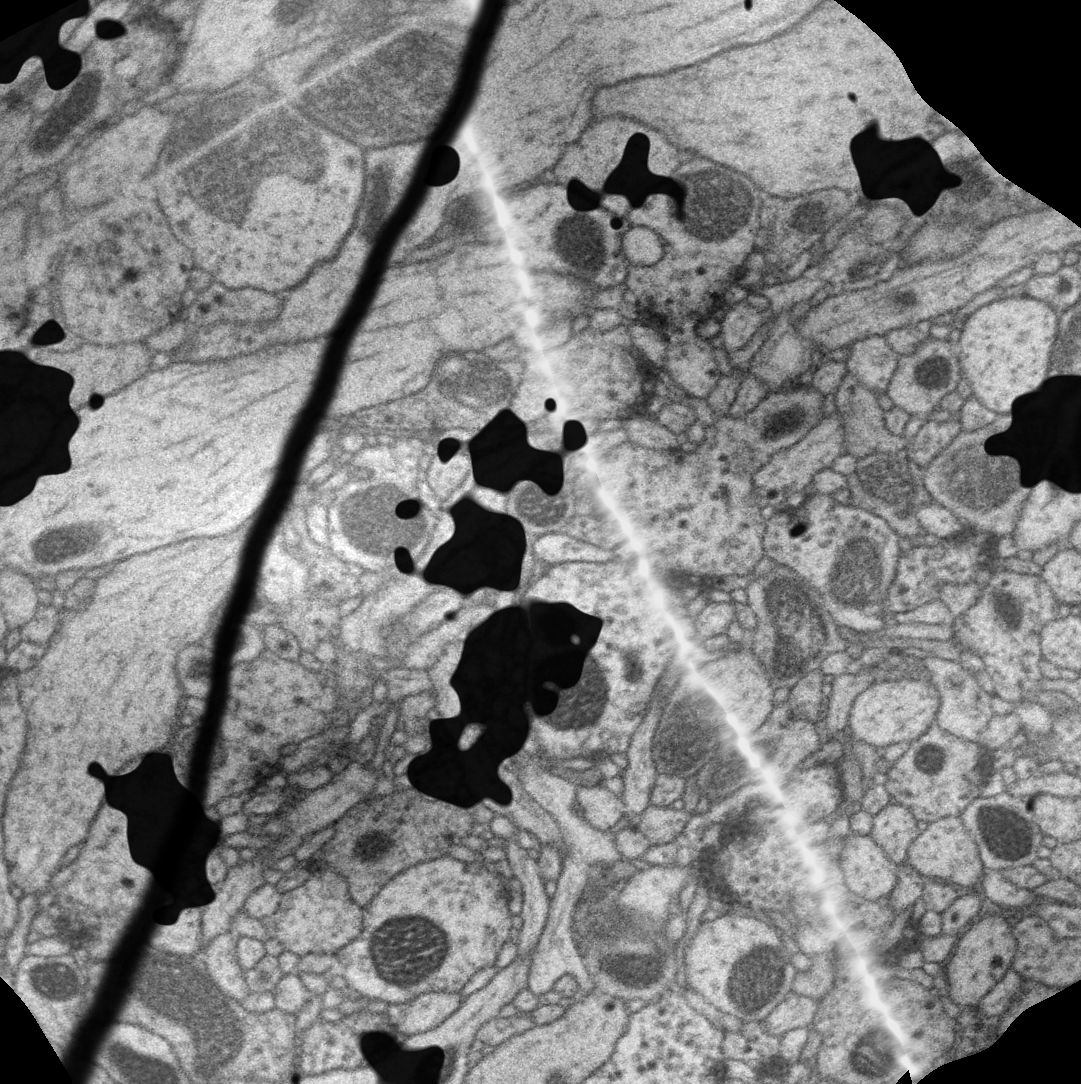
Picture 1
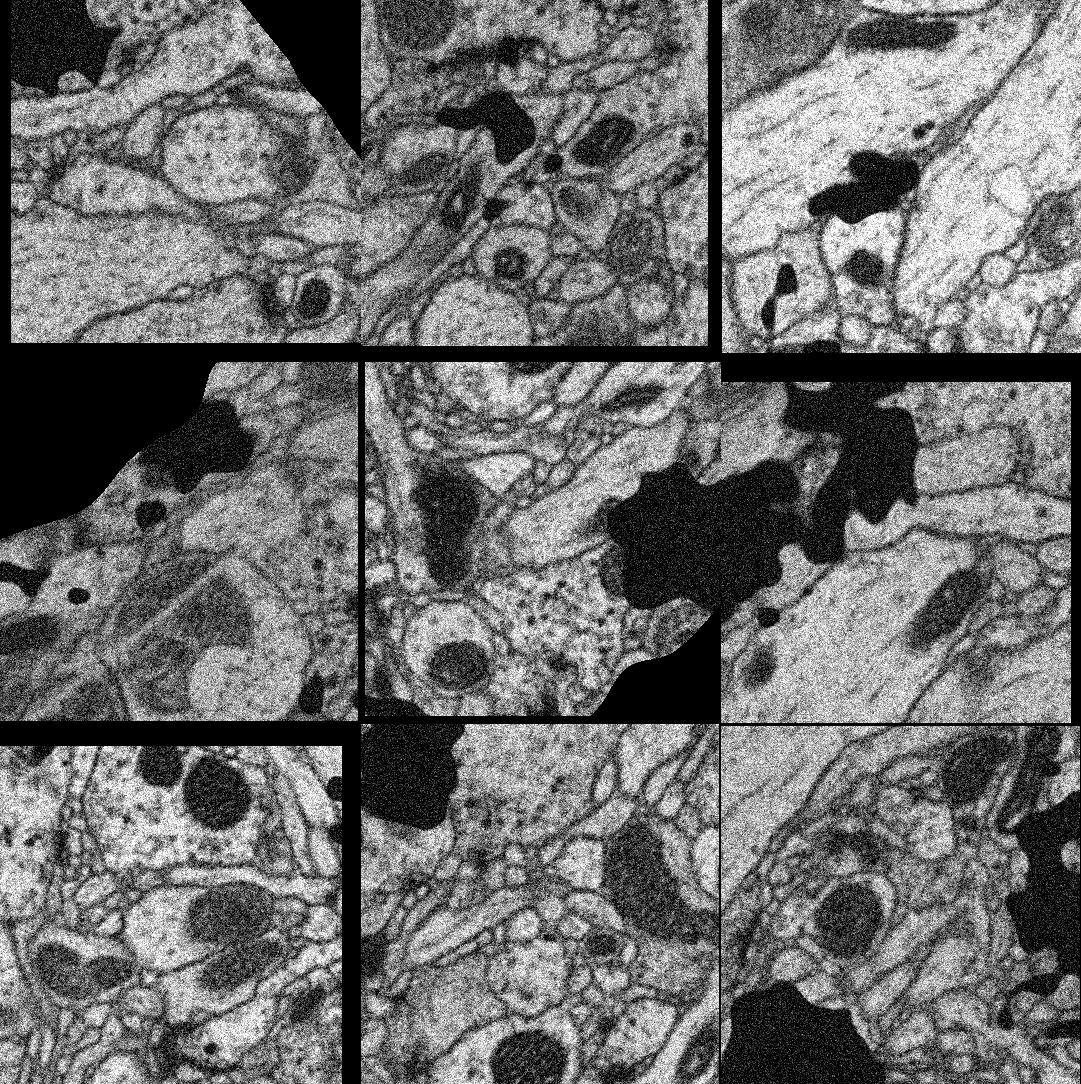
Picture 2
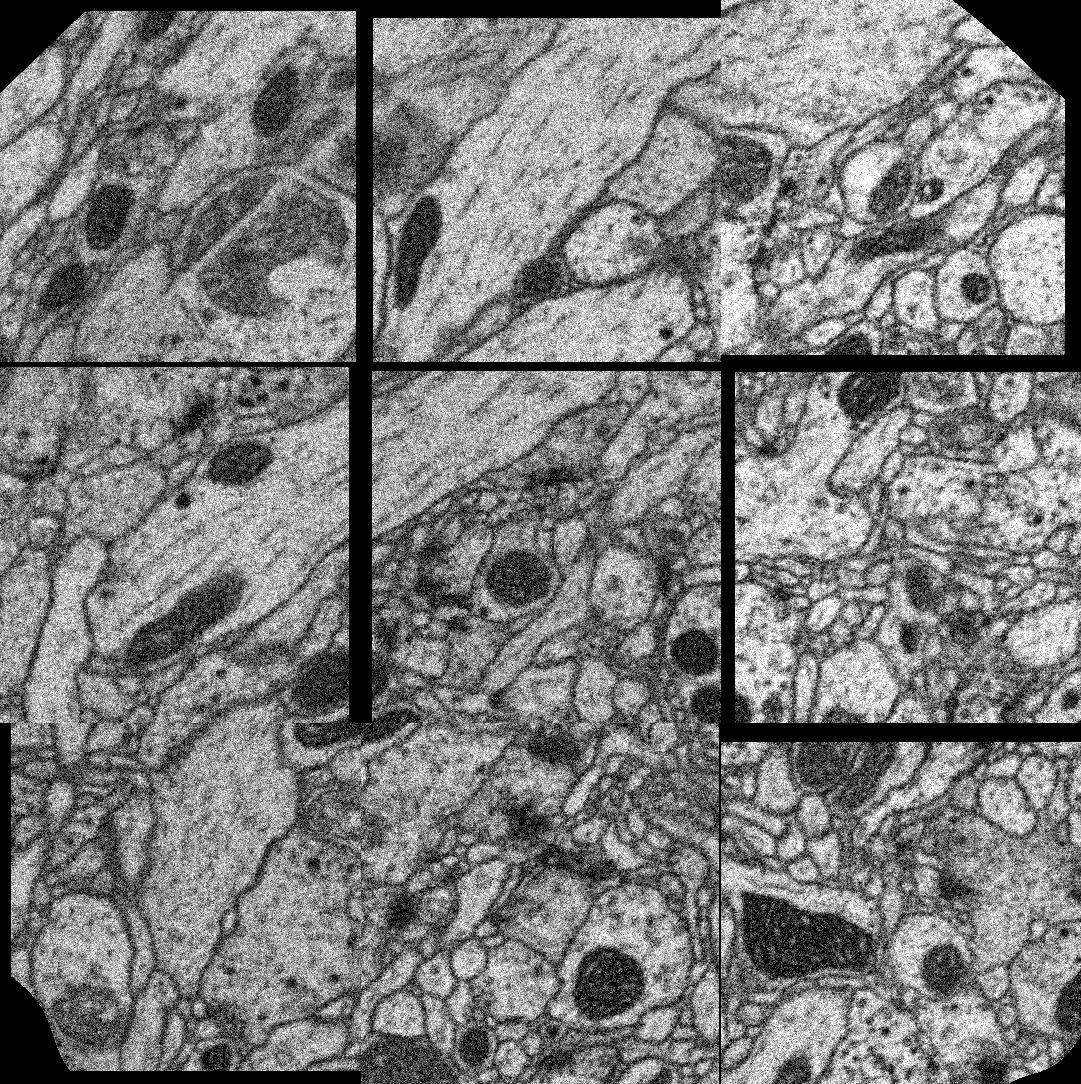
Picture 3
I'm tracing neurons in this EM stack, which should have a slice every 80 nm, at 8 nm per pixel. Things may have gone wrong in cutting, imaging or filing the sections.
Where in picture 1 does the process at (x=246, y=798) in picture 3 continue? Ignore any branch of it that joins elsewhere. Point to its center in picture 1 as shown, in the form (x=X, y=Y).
(x=103, y=695)

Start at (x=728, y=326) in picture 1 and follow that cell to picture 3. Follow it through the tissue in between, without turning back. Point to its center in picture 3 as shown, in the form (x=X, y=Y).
(x=785, y=268)

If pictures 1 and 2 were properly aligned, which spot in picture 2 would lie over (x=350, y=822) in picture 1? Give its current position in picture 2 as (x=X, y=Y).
(x=426, y=975)

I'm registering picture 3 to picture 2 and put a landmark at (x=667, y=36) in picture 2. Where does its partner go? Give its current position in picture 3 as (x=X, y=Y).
(x=759, y=439)

